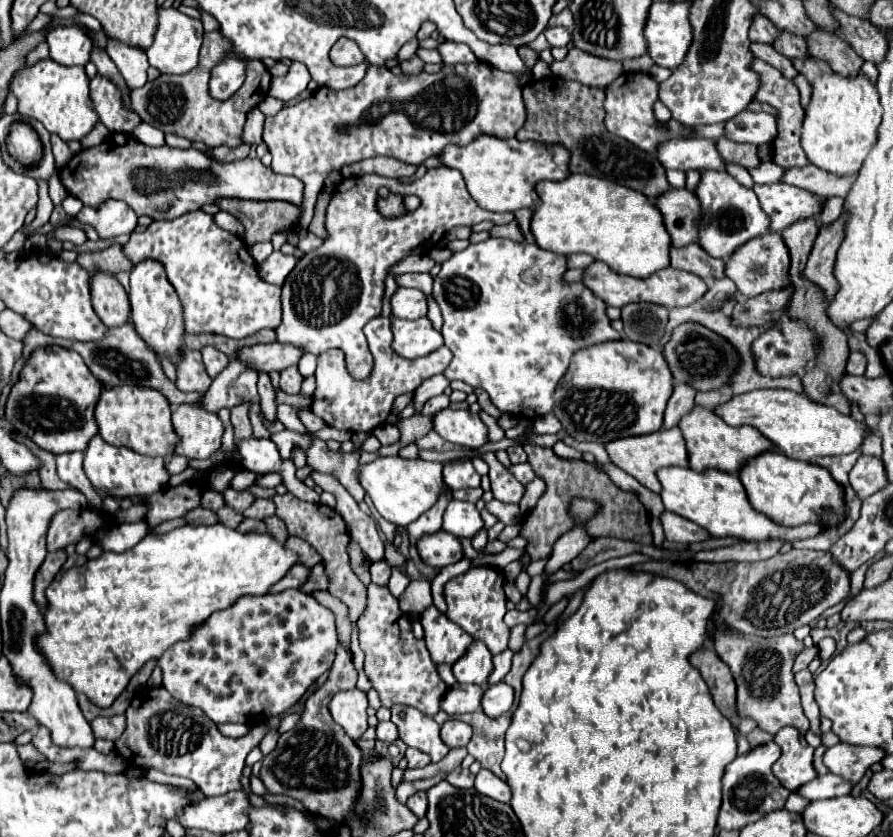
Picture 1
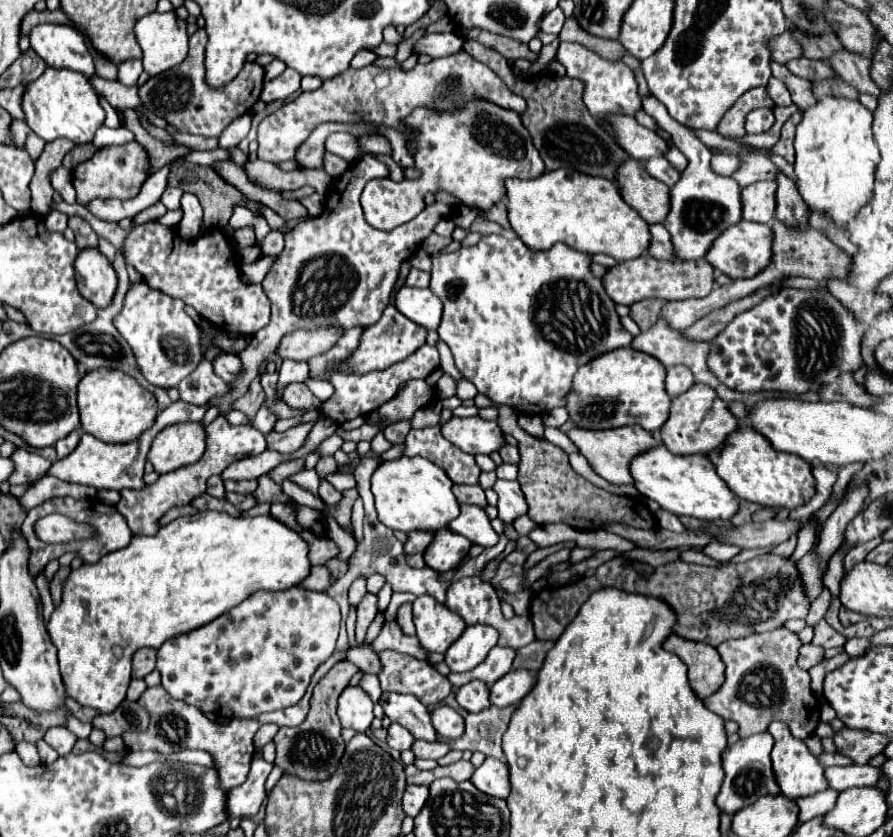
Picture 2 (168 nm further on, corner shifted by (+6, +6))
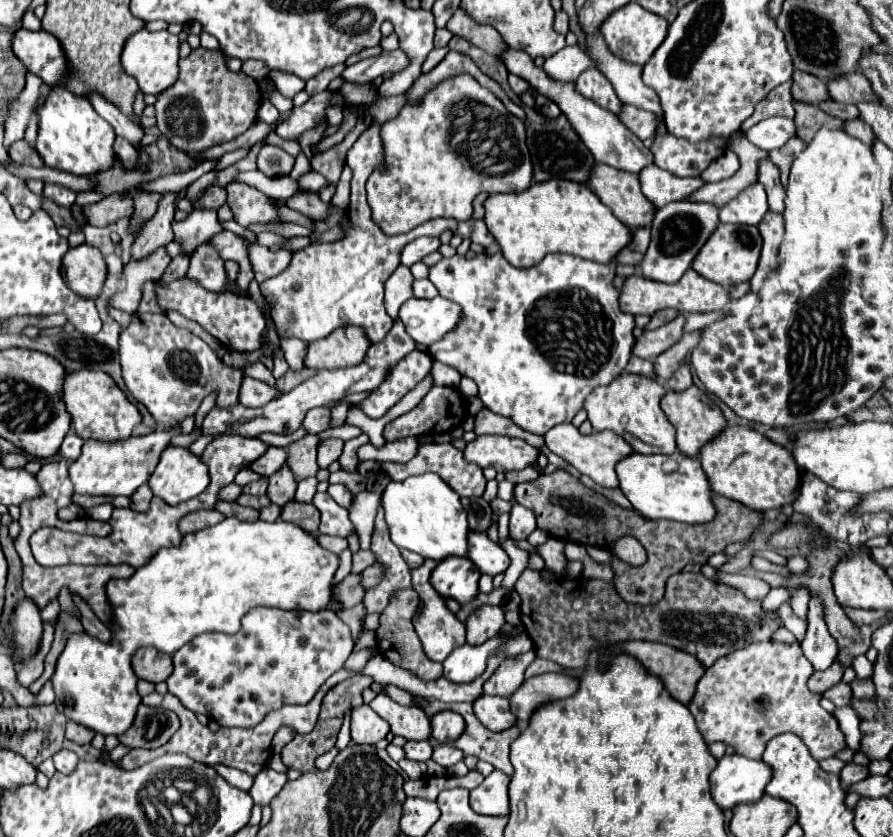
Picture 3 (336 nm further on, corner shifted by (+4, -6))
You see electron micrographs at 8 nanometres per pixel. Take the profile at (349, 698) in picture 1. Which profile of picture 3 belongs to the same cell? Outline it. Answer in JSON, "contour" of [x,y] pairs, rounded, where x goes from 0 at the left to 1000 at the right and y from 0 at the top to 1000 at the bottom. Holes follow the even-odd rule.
{"contour":[[[412,842],[394,847],[394,888],[419,890],[437,873],[434,864]]]}

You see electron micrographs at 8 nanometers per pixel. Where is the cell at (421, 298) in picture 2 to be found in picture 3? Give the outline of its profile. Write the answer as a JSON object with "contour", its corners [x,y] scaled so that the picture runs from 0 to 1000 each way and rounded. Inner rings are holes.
{"contour":[[[461,355],[448,367],[448,381],[452,384],[455,398],[464,407],[482,415],[513,386],[515,367],[497,355],[486,357]]]}

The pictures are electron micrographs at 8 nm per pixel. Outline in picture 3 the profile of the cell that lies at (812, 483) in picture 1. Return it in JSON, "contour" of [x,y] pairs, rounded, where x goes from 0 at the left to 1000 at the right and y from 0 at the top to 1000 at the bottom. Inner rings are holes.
{"contour":[[[813,510],[806,522],[784,539],[784,551],[797,587],[833,601],[838,608],[853,613],[860,608],[876,608],[878,603],[887,603],[894,594],[896,560],[885,539],[840,510]]]}

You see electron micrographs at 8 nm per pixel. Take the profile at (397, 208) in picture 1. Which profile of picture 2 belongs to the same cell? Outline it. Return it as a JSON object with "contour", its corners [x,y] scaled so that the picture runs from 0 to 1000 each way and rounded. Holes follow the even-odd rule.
{"contour":[[[526,118],[511,133],[464,130],[450,145],[457,168],[466,171],[464,202],[470,204],[466,214],[439,216],[417,214],[408,223],[408,259],[421,274],[441,274],[464,262],[475,247],[477,231],[499,228],[529,250],[549,250],[567,231],[564,214],[598,214],[609,207],[609,195],[596,173],[594,159],[582,145],[582,137],[558,128],[544,118]]]}

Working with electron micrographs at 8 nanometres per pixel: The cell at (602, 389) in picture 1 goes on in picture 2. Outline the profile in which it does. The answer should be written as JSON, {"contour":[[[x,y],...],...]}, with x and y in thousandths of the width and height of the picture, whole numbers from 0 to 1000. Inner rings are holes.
{"contour":[[[697,415],[652,436],[643,450],[643,462],[634,474],[638,501],[656,513],[685,513],[697,508],[717,508],[726,517],[739,515],[748,501],[750,474],[744,462],[744,436],[717,419]]]}

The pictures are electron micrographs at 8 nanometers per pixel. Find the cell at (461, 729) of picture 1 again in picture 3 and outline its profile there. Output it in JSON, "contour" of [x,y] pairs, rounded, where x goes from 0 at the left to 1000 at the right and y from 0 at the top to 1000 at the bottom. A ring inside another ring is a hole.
{"contour":[[[495,849],[484,857],[484,881],[493,888],[508,888],[520,876],[522,861],[508,849]]]}

